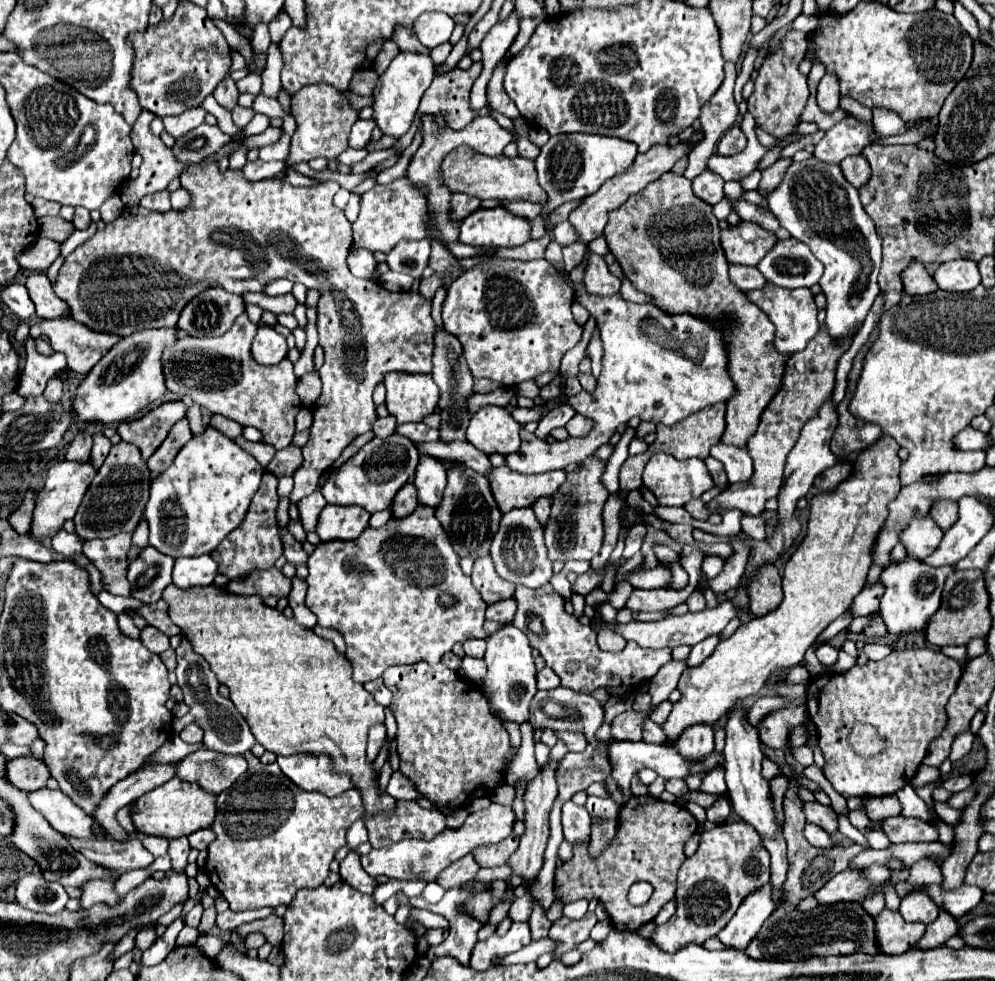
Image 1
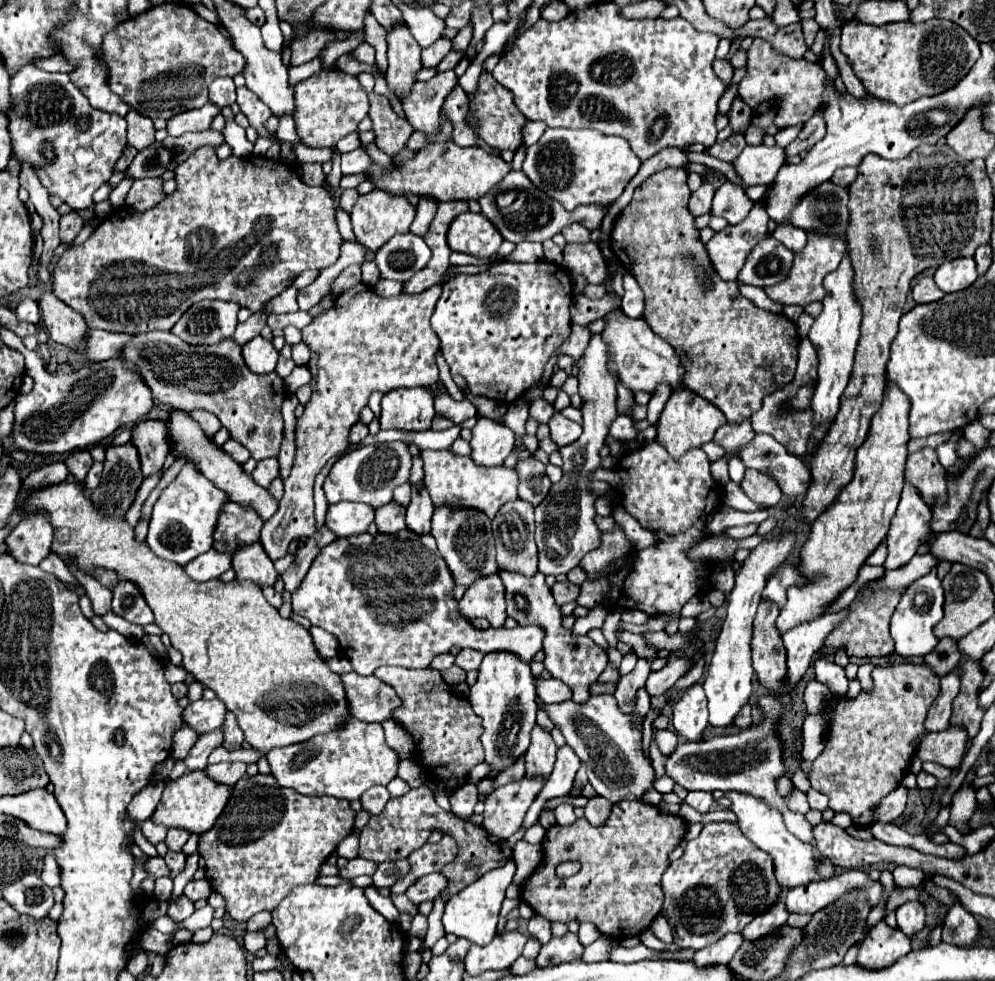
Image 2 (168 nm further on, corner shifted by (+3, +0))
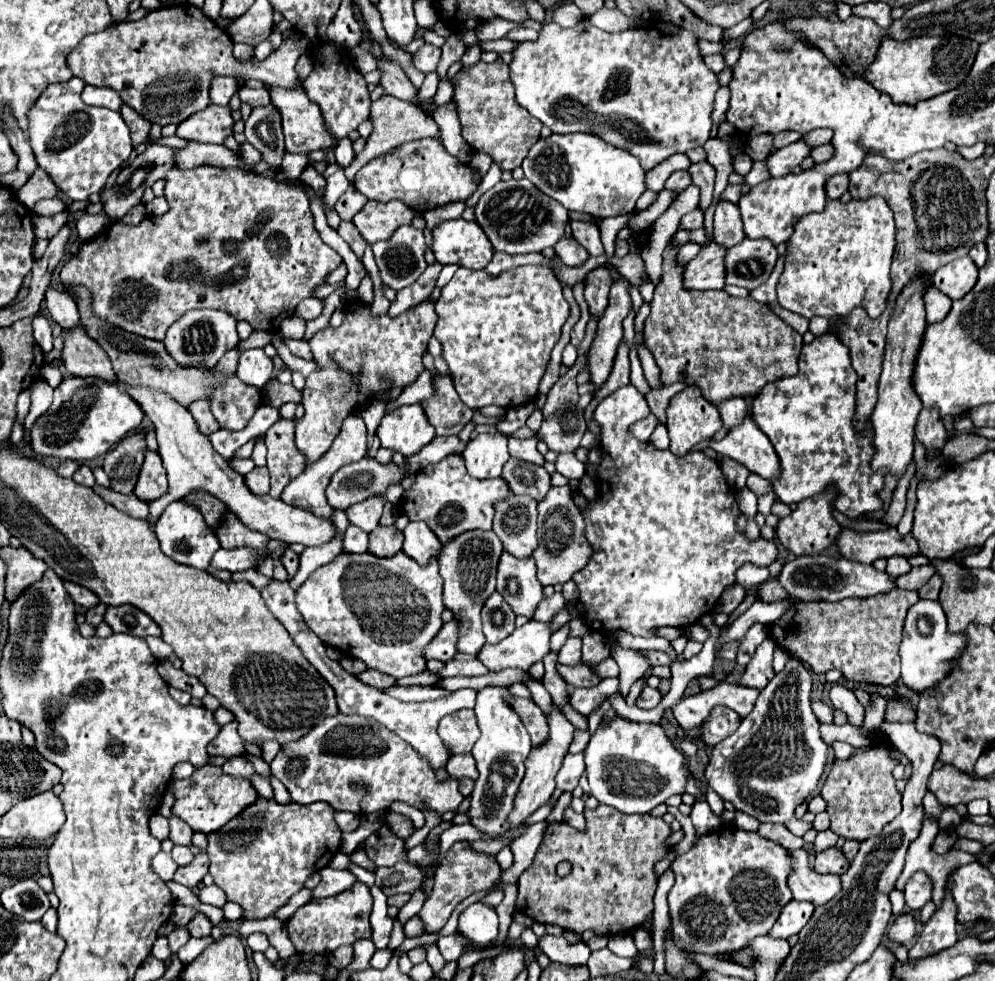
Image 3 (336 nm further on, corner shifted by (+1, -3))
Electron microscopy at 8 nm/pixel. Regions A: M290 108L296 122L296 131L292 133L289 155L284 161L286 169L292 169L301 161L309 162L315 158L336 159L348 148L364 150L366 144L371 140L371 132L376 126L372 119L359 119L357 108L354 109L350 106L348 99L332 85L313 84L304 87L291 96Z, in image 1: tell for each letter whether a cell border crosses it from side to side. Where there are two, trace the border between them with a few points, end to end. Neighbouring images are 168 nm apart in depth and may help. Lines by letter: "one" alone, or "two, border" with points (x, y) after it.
A: two, border (357, 117), (351, 125), (348, 135), (349, 147)

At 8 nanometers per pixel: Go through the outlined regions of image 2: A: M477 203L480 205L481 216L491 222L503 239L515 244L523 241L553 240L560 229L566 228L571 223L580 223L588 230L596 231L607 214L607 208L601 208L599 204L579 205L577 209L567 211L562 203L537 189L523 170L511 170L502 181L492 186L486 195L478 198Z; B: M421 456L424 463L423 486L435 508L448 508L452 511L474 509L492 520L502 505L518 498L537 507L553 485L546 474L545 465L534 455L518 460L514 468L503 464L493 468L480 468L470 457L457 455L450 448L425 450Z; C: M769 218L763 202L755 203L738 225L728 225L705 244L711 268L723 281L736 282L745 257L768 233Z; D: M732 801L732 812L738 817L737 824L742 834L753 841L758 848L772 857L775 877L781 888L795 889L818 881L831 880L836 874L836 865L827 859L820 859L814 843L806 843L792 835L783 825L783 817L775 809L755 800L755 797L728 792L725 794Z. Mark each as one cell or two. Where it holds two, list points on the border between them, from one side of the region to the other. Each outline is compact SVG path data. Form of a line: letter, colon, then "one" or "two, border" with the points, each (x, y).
A: one
B: two, border (514, 468), (513, 470), (518, 478), (517, 495), (519, 497)
C: one
D: one

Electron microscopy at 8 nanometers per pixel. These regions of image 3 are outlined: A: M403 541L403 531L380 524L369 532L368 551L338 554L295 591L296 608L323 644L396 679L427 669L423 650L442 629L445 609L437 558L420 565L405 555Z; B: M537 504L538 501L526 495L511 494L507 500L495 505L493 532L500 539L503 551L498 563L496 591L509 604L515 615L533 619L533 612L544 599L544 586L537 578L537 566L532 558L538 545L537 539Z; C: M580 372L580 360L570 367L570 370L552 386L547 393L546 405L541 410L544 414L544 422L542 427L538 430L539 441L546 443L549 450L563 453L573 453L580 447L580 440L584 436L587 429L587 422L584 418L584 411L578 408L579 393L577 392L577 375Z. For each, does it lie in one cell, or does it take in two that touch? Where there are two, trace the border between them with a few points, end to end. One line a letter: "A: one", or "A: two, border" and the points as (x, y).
A: two, border (401, 549), (393, 555), (383, 557), (366, 551)
B: two, border (503, 551), (505, 550), (518, 558), (531, 558)
C: one

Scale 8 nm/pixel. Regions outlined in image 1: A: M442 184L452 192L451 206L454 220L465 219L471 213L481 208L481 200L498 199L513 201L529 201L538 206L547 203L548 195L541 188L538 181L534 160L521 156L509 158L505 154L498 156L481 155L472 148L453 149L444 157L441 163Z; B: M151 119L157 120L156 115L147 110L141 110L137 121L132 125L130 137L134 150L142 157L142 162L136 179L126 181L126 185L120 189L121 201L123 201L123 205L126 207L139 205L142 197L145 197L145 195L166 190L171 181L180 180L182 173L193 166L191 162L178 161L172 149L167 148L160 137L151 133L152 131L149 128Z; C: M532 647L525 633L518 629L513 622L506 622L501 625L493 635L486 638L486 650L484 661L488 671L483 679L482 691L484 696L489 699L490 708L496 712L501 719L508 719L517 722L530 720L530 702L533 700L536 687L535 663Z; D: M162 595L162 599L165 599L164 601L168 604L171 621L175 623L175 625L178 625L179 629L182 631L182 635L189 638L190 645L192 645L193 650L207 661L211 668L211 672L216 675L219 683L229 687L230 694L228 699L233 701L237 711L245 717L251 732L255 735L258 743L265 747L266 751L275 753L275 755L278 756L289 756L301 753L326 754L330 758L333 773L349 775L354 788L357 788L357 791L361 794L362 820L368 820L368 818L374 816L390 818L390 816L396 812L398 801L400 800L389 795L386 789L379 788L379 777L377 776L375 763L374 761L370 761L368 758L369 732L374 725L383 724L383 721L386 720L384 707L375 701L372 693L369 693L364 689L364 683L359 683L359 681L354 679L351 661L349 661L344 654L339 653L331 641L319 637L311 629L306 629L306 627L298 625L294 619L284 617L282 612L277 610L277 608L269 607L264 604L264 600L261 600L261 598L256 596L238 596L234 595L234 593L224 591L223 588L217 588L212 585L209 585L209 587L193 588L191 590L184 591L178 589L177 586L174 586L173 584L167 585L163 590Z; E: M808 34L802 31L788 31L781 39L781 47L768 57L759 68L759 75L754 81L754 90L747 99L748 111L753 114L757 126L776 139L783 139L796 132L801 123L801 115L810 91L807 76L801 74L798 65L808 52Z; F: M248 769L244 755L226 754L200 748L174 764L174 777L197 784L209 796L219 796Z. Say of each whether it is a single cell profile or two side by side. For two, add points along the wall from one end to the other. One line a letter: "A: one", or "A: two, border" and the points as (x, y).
A: two, border (452, 193), (457, 191), (465, 192), (476, 196), (480, 200)
B: one
C: one
D: one
E: one
F: one

